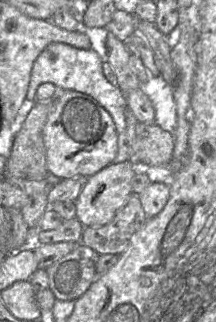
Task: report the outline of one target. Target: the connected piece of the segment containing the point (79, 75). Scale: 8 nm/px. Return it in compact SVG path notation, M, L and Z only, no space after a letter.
M62 42L50 43L37 57L31 71L26 98L36 101L36 92L42 83L50 82L58 90L75 90L92 96L112 116L118 135L118 150L112 163L121 163L131 158L127 136L126 113L129 110L124 92L117 84L111 84L104 76L102 58L92 49L75 48Z

